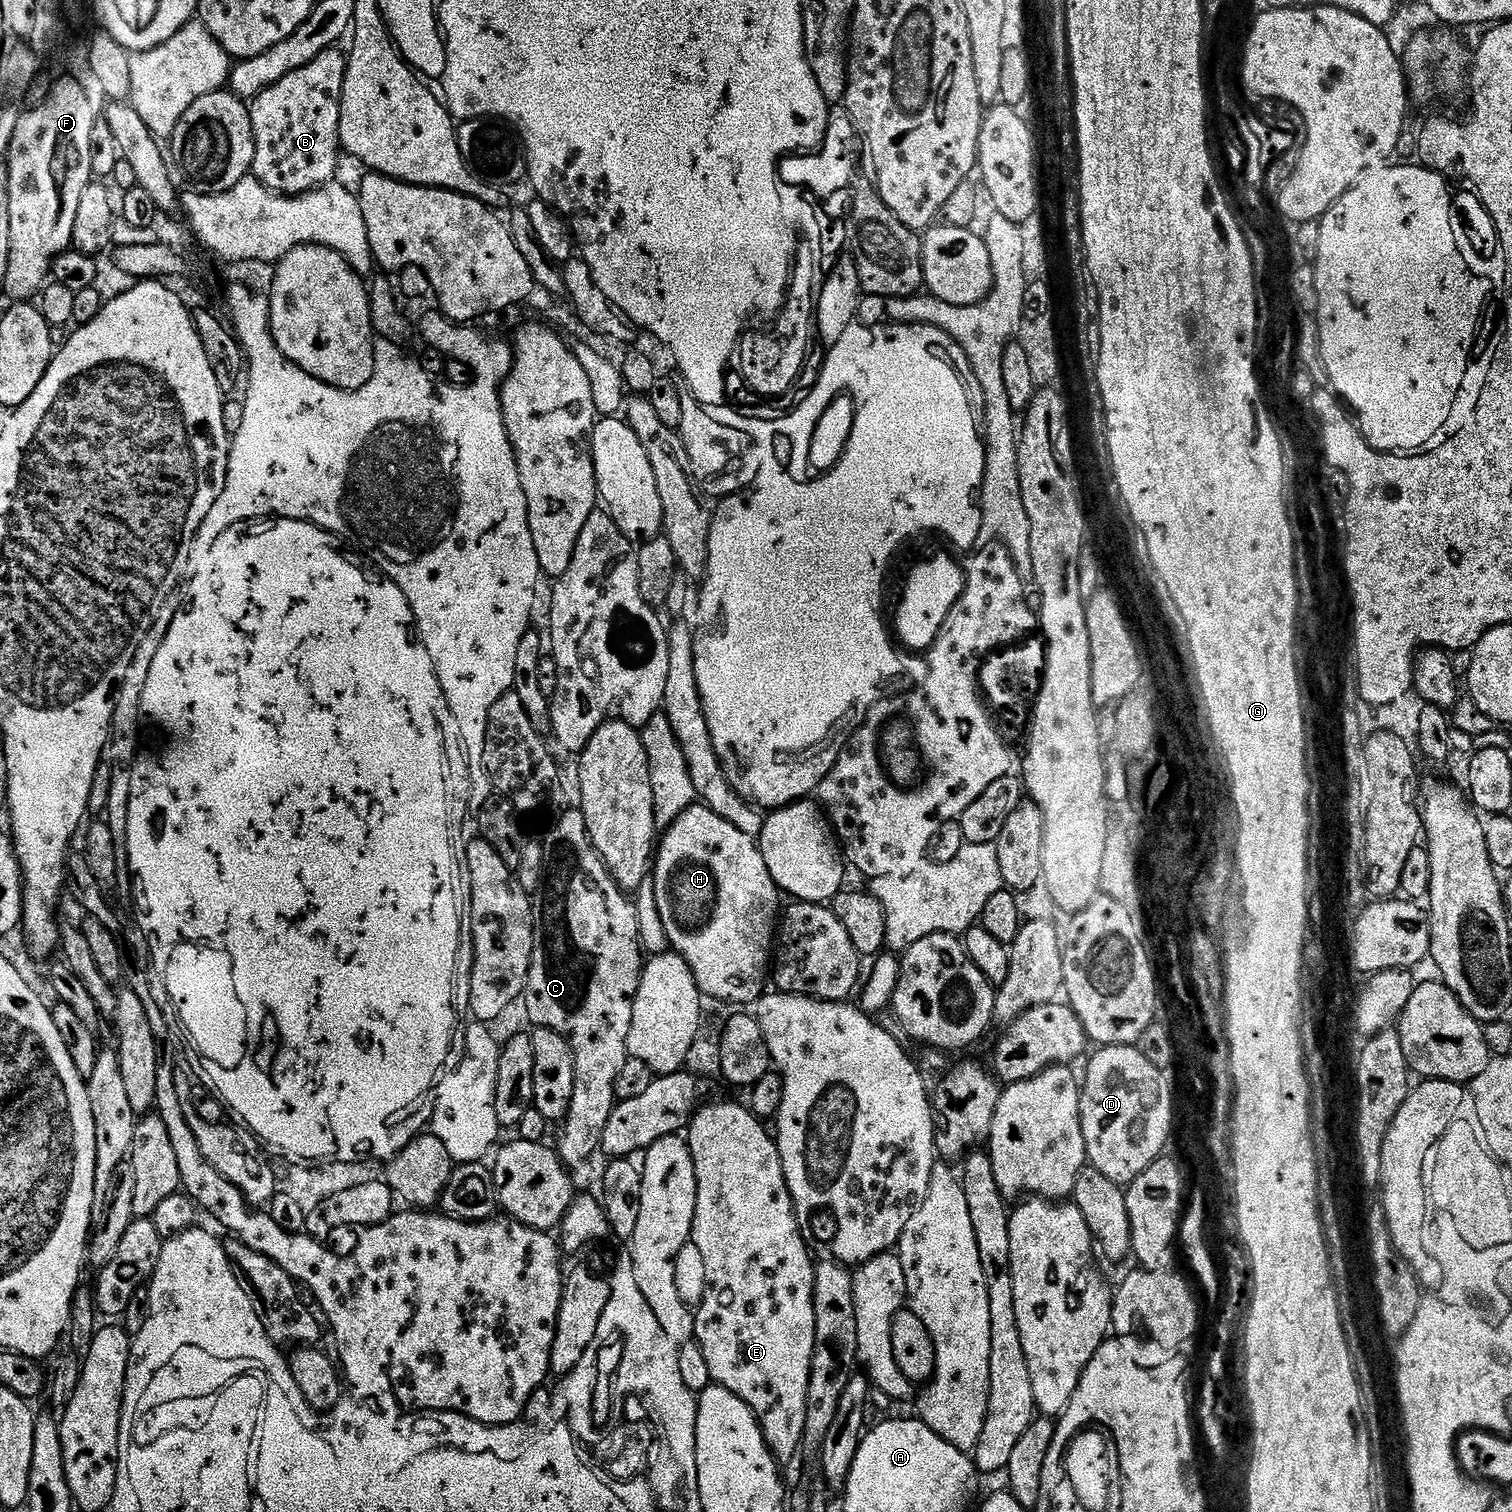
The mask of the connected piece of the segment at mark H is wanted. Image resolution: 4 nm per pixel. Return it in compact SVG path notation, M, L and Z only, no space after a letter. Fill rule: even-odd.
M697 802L659 839L650 880L671 951L688 963L701 993L728 1004L755 1005L765 995L764 983L770 980L778 913L782 908L782 893L774 878L770 878L770 870L766 870L766 858L762 858L759 843Z

